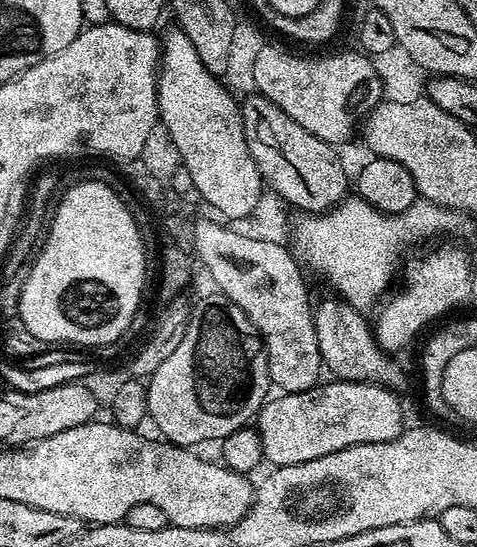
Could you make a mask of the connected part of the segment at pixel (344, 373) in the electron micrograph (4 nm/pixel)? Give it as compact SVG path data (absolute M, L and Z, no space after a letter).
M341 297L326 299L314 307L314 328L318 334L322 366L338 381L365 381L398 389L402 383L402 367L397 358L383 351L374 337L371 320L357 307Z

